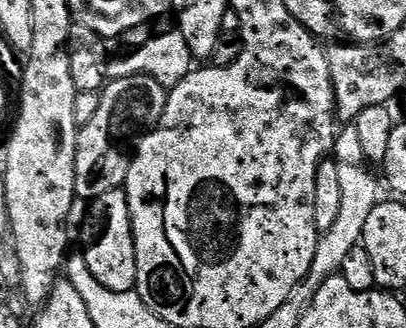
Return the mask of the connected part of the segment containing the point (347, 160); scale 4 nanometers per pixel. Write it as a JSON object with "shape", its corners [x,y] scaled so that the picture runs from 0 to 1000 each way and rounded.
{"shape":[[[850,390],[828,412],[825,473],[840,497],[830,506],[830,555],[840,564],[840,631],[830,640],[830,668],[820,677],[820,692],[810,704],[793,710],[781,732],[781,765],[766,793],[759,845],[764,851],[798,854],[828,838],[845,805],[845,780],[865,768],[865,756],[884,747],[894,720],[894,683],[904,683],[904,655],[914,649],[914,634],[924,634],[933,613],[929,595],[929,555],[919,546],[919,530],[904,509],[889,506],[889,494],[901,491],[901,476],[889,457],[889,442],[879,424],[877,393]]]}

